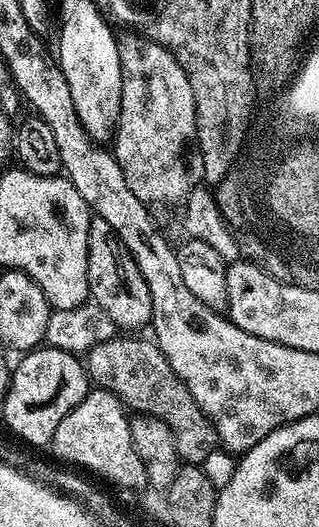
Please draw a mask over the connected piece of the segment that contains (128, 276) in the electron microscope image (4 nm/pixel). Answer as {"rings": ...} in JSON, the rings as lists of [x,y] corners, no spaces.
{"rings":[[[93,218],[88,234],[88,293],[91,302],[101,307],[121,332],[136,333],[139,327],[147,328],[152,322],[150,289],[146,281],[142,281],[138,265],[114,229],[98,218]]]}

